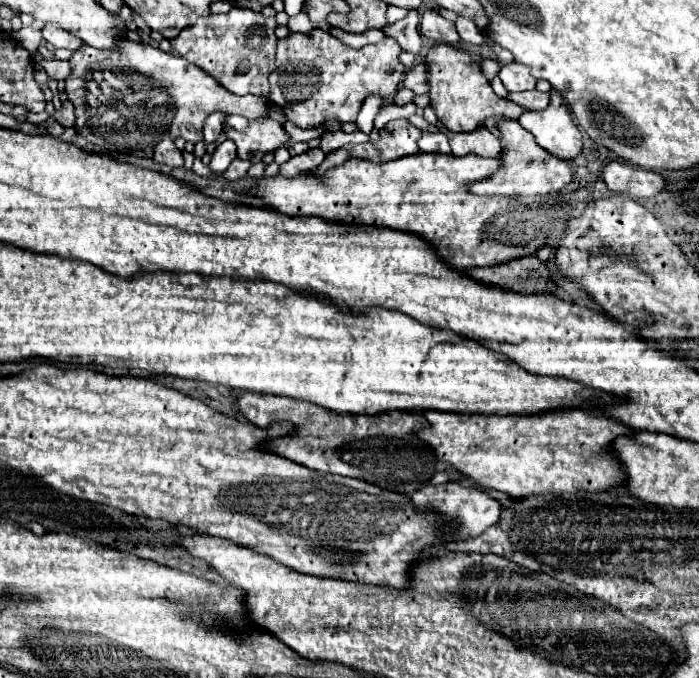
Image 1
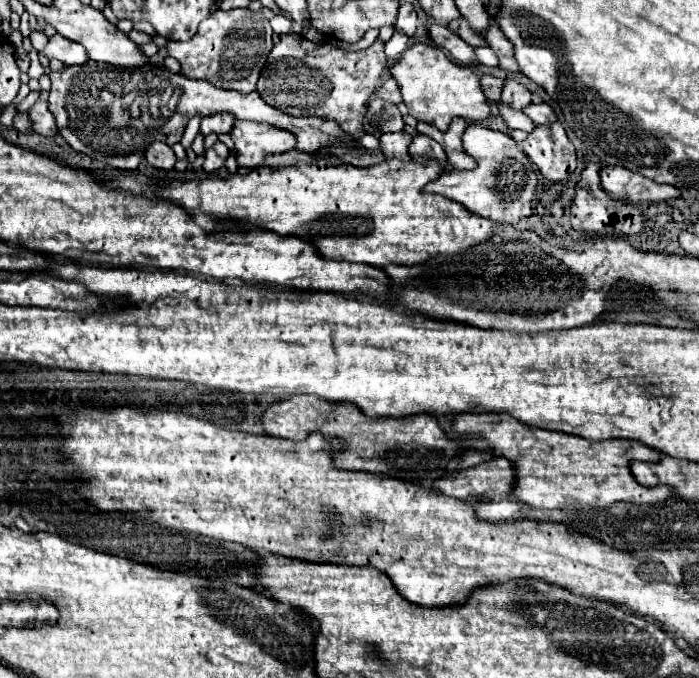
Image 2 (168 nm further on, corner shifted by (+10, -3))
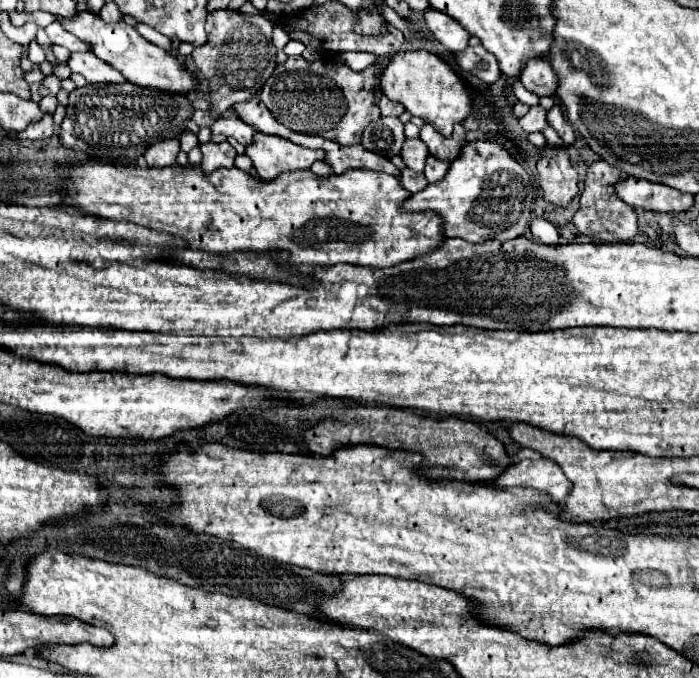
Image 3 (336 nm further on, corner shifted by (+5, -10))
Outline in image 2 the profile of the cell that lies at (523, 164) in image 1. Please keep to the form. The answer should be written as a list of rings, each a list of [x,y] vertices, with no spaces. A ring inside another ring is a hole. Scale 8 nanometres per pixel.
[[[469,125],[463,135],[463,149],[477,161],[477,167],[471,171],[445,169],[435,181],[425,185],[425,193],[439,193],[461,203],[467,211],[499,223],[515,225],[529,217],[537,195],[537,171],[517,143],[505,133],[491,131],[481,125]]]

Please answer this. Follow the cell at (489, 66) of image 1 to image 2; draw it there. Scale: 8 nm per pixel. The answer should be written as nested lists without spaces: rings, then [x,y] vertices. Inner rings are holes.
[[[485,75],[485,77],[481,77],[481,89],[483,89],[483,93],[485,93],[487,99],[499,101],[501,99],[501,89],[503,89],[503,79]]]

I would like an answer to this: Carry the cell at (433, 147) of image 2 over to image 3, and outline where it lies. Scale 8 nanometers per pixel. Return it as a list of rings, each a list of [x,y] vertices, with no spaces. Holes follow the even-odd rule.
[[[428,156],[426,168],[424,168],[424,176],[426,176],[426,180],[428,180],[430,184],[440,182],[440,180],[446,176],[448,166],[450,166],[450,164],[446,164],[446,162],[442,162],[442,160],[434,160],[432,156]]]

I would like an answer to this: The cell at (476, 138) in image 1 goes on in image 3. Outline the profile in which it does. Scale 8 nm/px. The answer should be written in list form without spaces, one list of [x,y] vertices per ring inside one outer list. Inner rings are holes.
[[[424,124],[420,128],[420,138],[422,142],[428,146],[428,152],[444,162],[452,162],[460,156],[460,150],[466,144],[466,132],[462,124],[454,126],[454,132],[450,136],[442,136],[438,130],[434,130],[434,126]]]

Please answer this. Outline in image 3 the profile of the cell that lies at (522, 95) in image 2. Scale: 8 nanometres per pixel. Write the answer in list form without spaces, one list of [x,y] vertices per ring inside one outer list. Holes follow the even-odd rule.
[[[532,106],[526,116],[518,118],[518,124],[524,132],[542,132],[546,124],[546,110],[542,106]]]

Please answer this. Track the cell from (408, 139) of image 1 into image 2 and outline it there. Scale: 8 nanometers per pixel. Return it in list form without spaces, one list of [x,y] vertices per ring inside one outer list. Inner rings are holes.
[[[404,130],[397,133],[385,133],[381,135],[381,149],[387,159],[409,159],[409,145],[411,135]]]

